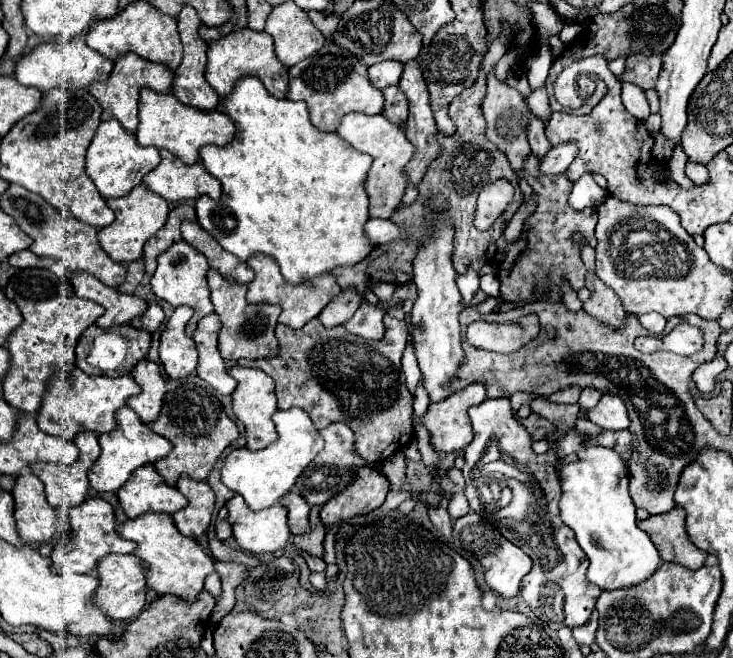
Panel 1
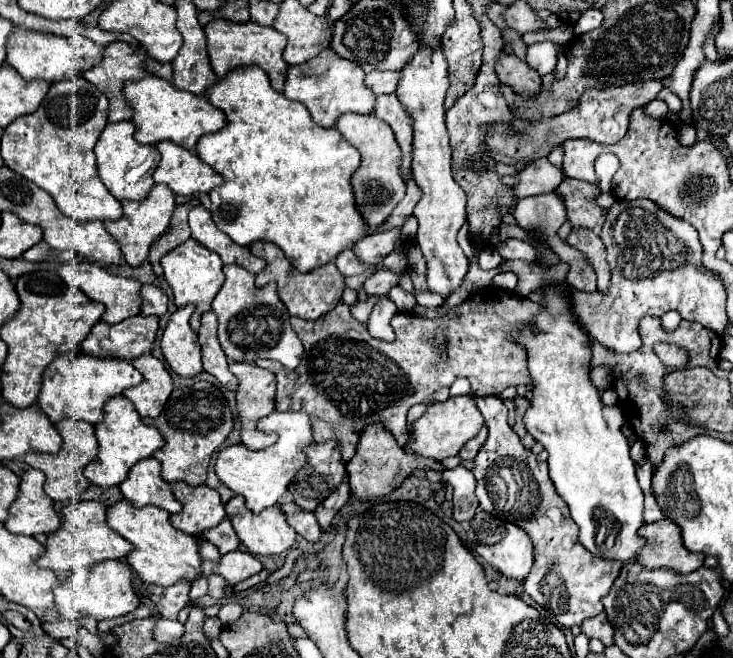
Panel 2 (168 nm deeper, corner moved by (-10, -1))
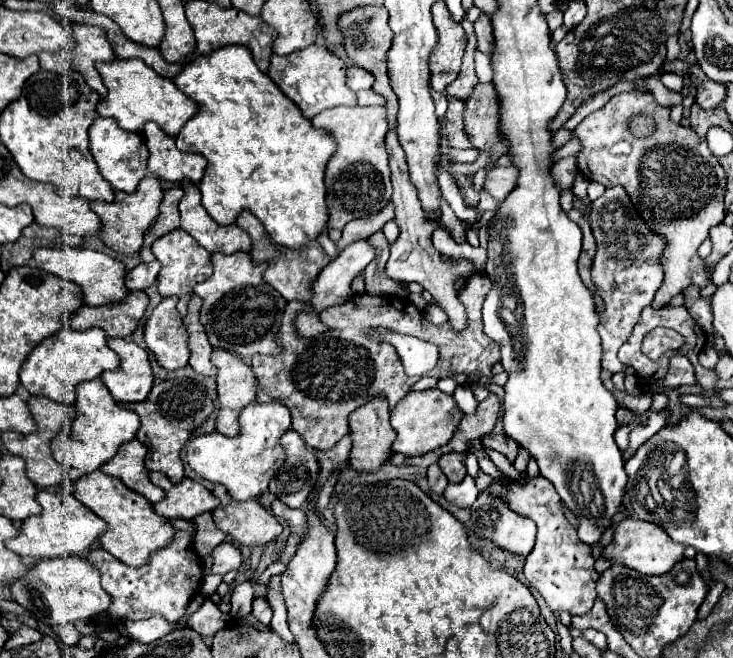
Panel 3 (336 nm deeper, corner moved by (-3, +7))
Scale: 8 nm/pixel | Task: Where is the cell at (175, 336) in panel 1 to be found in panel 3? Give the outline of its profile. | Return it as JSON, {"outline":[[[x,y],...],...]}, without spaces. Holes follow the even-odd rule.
{"outline":[[[175,296],[163,298],[143,326],[145,346],[155,354],[159,366],[167,370],[183,368],[189,360],[187,332],[175,304]]]}

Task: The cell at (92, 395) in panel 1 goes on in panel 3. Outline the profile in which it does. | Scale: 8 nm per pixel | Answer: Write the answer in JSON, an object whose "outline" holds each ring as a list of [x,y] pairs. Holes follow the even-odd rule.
{"outline":[[[63,326],[59,332],[47,336],[45,340],[41,340],[39,346],[35,346],[35,352],[29,352],[27,360],[23,362],[21,366],[21,384],[27,388],[29,394],[37,396],[37,394],[43,394],[55,402],[67,402],[67,404],[75,404],[73,398],[75,398],[75,386],[79,382],[85,382],[85,380],[95,380],[101,376],[101,372],[105,370],[117,370],[119,368],[119,356],[115,352],[111,352],[107,346],[107,336],[103,330],[99,328],[91,328],[87,332],[75,332],[73,328],[69,326]]]}

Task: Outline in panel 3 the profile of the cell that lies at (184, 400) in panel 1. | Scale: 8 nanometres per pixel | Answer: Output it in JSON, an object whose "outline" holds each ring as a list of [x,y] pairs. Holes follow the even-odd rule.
{"outline":[[[189,378],[165,380],[159,384],[153,384],[147,400],[135,402],[135,404],[119,404],[119,406],[125,406],[139,414],[141,426],[135,438],[147,446],[145,468],[163,472],[171,482],[181,482],[185,474],[183,474],[183,462],[179,458],[179,452],[183,444],[191,438],[191,432],[199,428],[207,420],[207,416],[213,412],[213,400],[205,392],[205,386]]]}

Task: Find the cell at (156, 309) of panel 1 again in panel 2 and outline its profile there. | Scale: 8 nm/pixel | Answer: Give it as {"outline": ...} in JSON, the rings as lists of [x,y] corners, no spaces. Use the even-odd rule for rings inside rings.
{"outline":[[[144,286],[142,300],[142,316],[164,316],[168,312],[168,296],[156,286]]]}

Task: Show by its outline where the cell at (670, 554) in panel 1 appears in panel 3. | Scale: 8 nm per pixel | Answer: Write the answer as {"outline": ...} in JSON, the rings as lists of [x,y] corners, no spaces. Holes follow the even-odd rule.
{"outline":[[[625,518],[615,526],[613,540],[603,548],[601,558],[609,560],[611,564],[623,564],[641,574],[659,576],[667,574],[679,560],[683,560],[683,544],[675,544],[657,524],[649,524],[639,518]]]}

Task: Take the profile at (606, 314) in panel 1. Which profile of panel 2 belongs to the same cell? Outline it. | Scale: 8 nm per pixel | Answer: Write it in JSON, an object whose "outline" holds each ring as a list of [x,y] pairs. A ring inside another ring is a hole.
{"outline":[[[574,228],[568,236],[568,244],[576,250],[580,250],[588,262],[592,264],[596,276],[598,276],[598,290],[608,292],[610,286],[610,268],[606,262],[606,248],[600,240],[600,236],[594,236],[592,232],[584,228]]]}

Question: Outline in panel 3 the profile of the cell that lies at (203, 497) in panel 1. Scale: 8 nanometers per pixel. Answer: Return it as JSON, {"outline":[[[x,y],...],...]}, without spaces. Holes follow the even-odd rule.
{"outline":[[[149,472],[149,480],[165,492],[165,498],[153,504],[153,510],[163,518],[193,520],[197,514],[211,512],[219,506],[219,500],[191,478],[171,484],[163,472]]]}

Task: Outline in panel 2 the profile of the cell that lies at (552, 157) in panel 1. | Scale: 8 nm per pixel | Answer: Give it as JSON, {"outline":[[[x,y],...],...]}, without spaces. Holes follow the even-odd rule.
{"outline":[[[548,158],[530,162],[518,176],[520,176],[520,182],[518,186],[514,186],[518,200],[524,196],[538,196],[538,194],[554,192],[558,184],[564,180],[562,170],[550,164]]]}

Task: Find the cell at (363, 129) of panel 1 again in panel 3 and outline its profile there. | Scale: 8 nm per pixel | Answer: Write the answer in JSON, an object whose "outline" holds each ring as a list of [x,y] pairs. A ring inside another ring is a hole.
{"outline":[[[337,106],[319,112],[311,118],[315,128],[327,130],[335,142],[337,152],[331,156],[325,168],[325,186],[327,186],[327,210],[329,210],[329,228],[341,230],[347,222],[363,216],[371,216],[385,208],[391,200],[391,170],[387,164],[385,134],[387,118],[383,106]]]}

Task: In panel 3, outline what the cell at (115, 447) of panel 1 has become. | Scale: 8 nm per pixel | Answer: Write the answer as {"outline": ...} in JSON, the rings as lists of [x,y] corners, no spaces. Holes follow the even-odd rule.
{"outline":[[[89,380],[79,384],[75,394],[77,394],[75,418],[65,428],[65,432],[61,432],[51,440],[51,450],[59,464],[67,468],[75,468],[81,474],[87,474],[99,470],[107,460],[111,460],[119,444],[135,438],[139,430],[139,416],[131,410],[119,408],[101,380]]]}

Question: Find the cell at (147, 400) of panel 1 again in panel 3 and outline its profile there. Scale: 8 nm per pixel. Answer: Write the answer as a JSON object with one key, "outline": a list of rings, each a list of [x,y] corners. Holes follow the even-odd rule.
{"outline":[[[109,338],[107,346],[119,356],[121,366],[117,370],[103,372],[99,380],[109,388],[111,396],[117,402],[137,402],[129,398],[145,400],[153,386],[153,372],[147,352],[125,338]]]}

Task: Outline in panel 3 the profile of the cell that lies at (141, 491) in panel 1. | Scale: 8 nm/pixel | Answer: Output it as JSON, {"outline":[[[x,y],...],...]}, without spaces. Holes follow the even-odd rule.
{"outline":[[[129,440],[127,444],[119,446],[119,452],[109,460],[109,464],[103,464],[103,472],[119,478],[127,488],[133,492],[145,496],[151,504],[163,500],[165,492],[151,484],[149,472],[143,464],[143,458],[147,454],[147,448],[139,440]]]}

